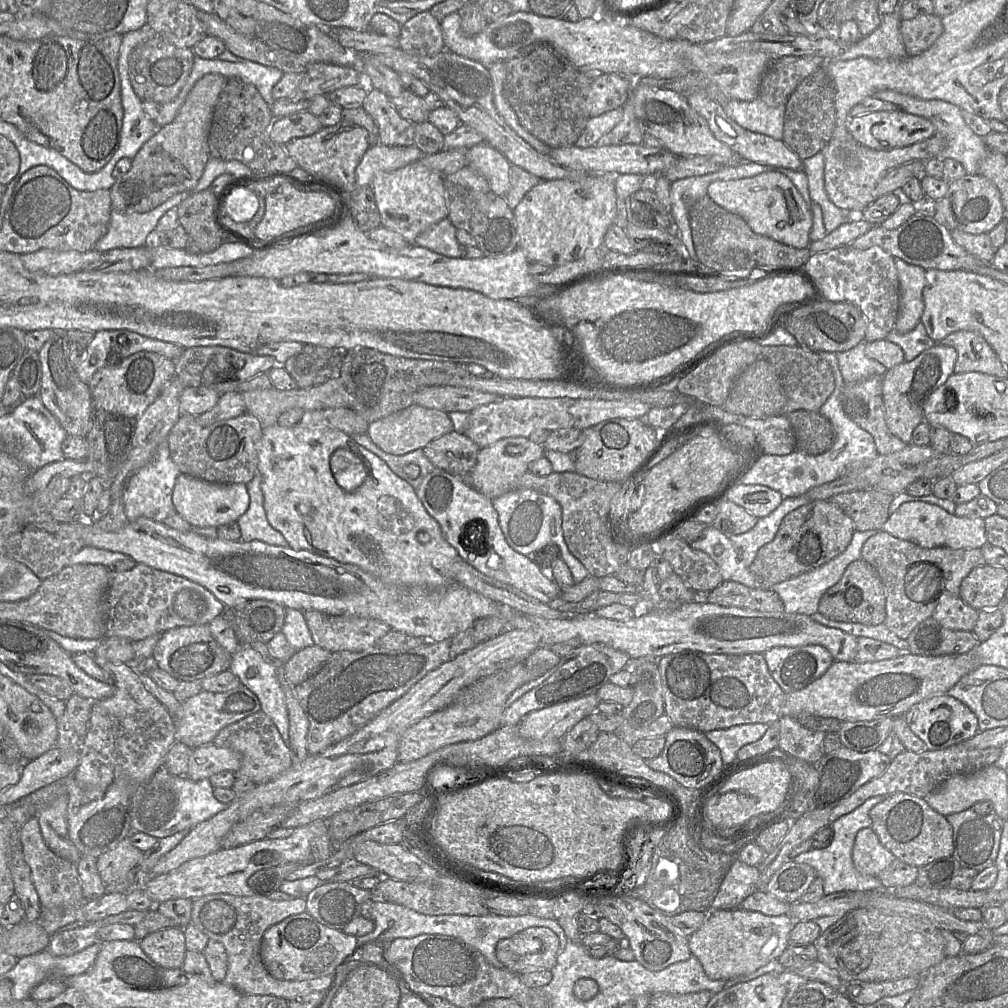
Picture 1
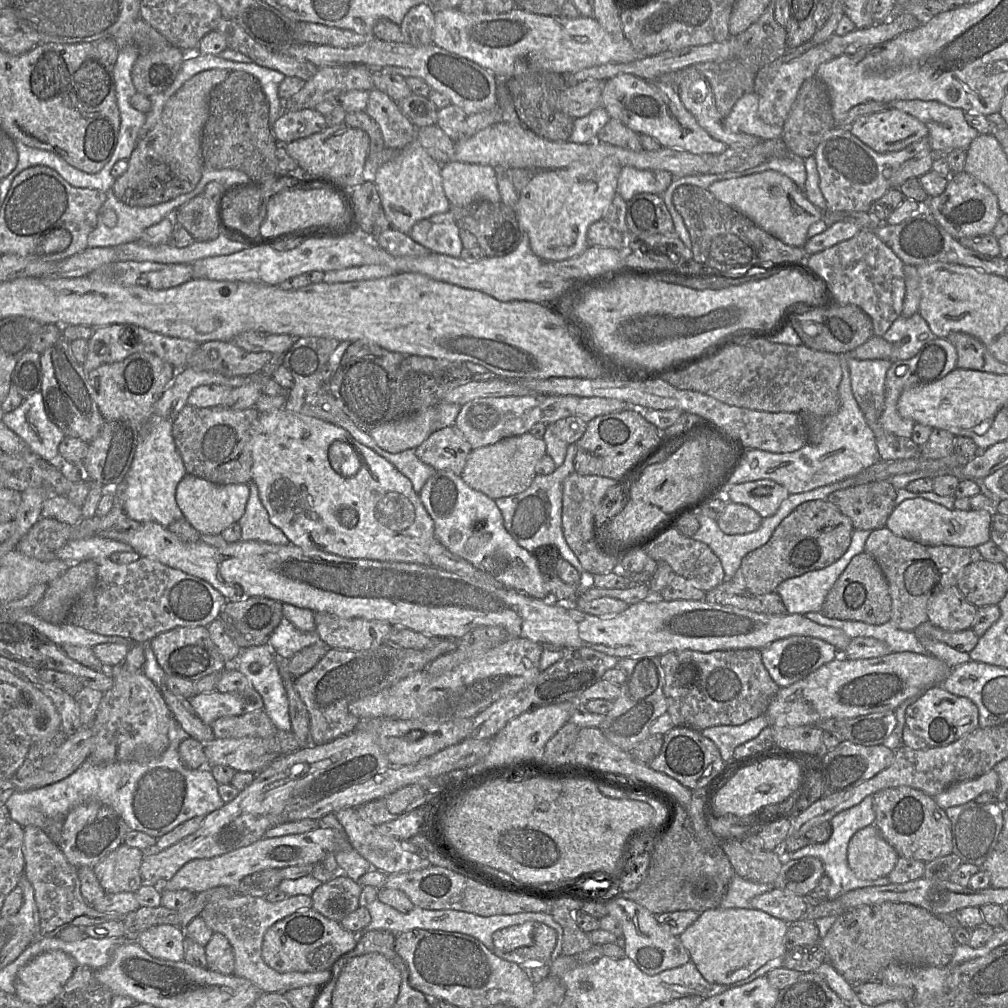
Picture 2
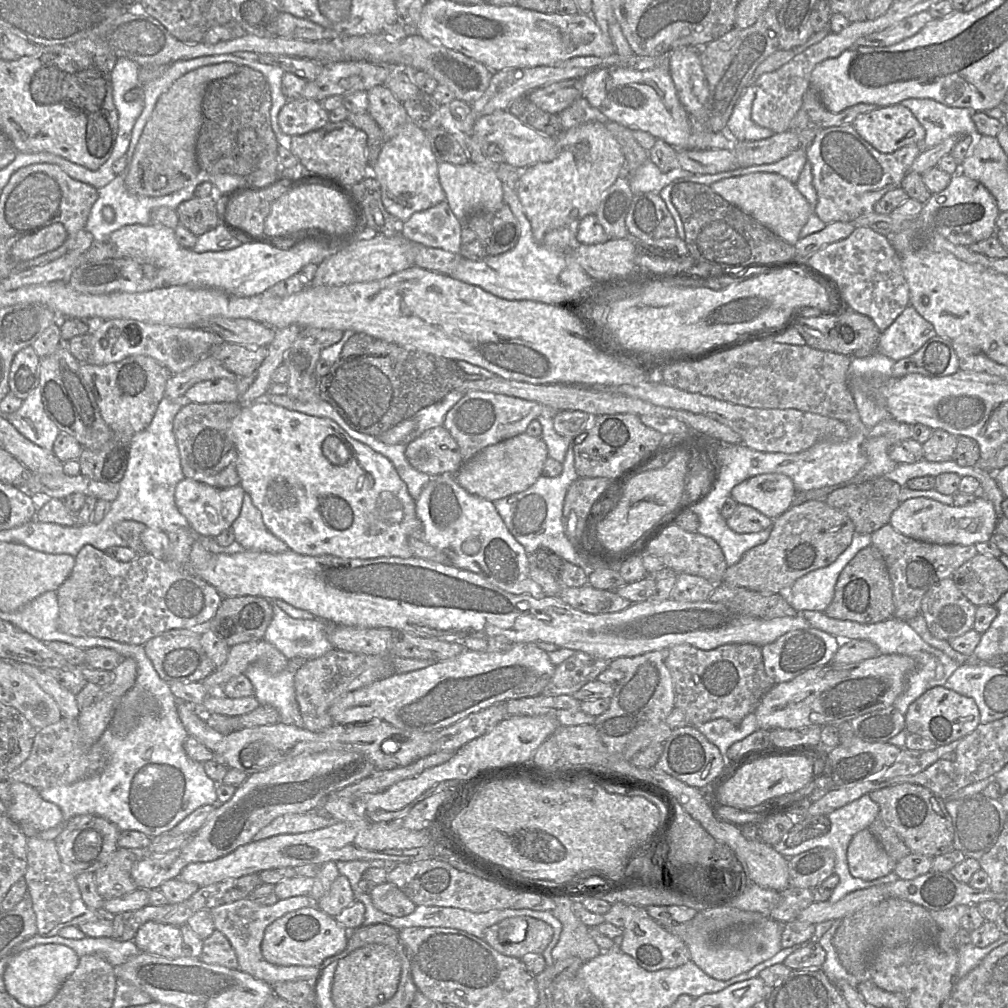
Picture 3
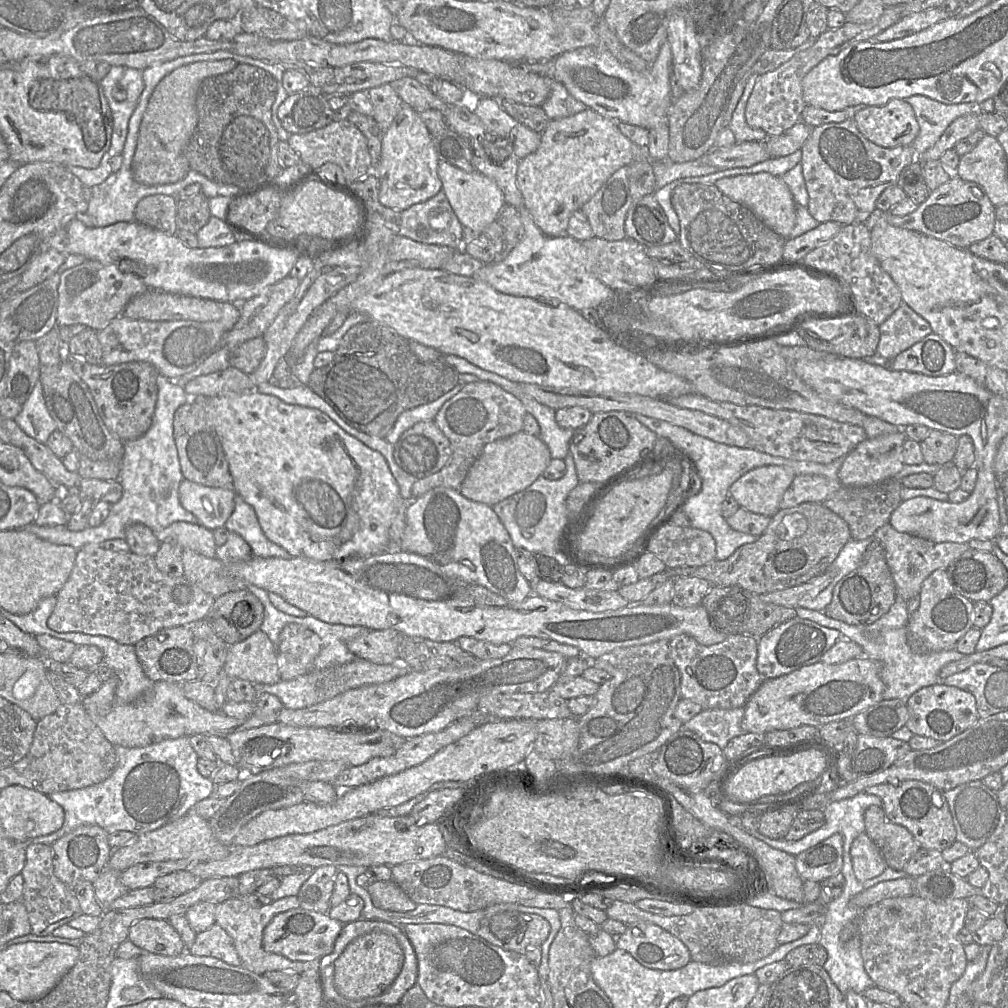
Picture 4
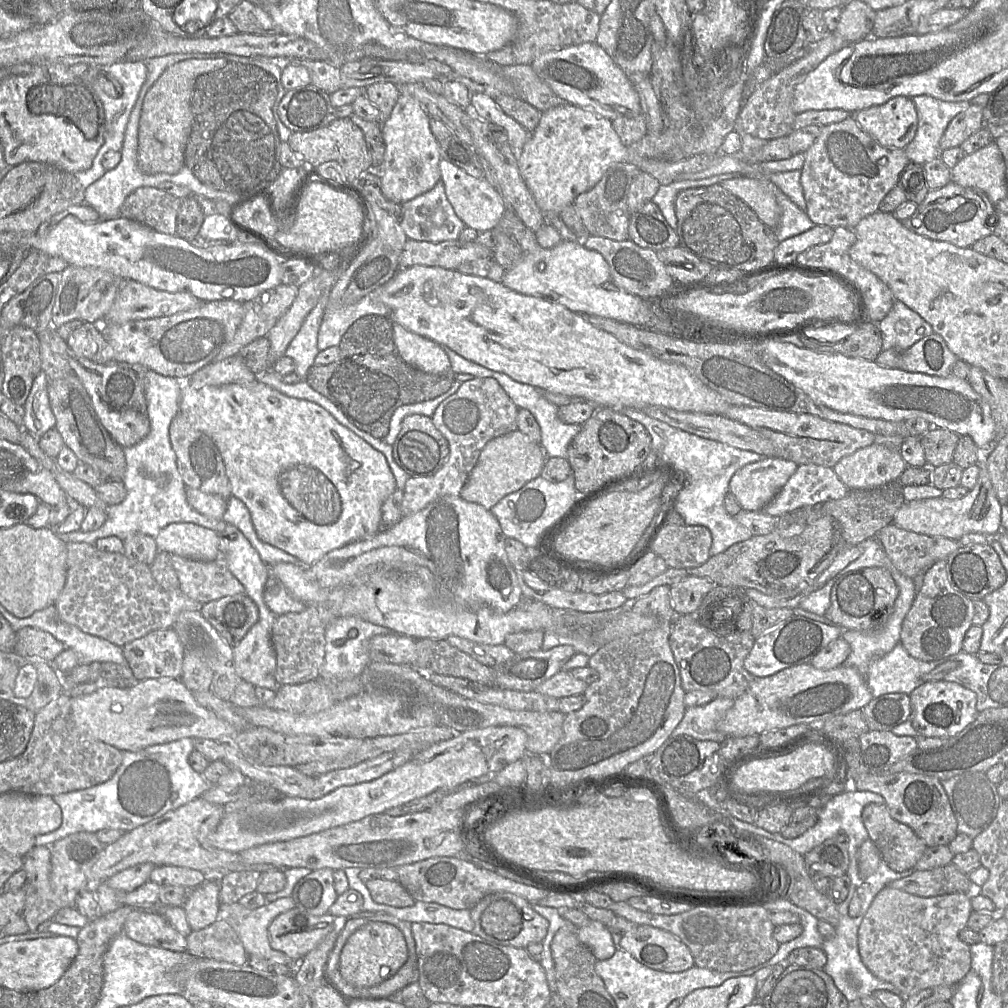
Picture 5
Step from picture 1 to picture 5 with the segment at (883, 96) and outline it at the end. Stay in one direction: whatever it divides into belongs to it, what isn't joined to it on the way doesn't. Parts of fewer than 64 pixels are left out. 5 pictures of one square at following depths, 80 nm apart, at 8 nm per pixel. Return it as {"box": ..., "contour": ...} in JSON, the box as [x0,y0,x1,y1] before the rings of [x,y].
{"box":[904,95,970,166],"contour":[[[929,95],[912,98],[917,111],[918,127],[914,139],[904,148],[913,164],[923,166],[940,157],[940,140],[950,121],[966,110],[970,101],[947,102]]]}

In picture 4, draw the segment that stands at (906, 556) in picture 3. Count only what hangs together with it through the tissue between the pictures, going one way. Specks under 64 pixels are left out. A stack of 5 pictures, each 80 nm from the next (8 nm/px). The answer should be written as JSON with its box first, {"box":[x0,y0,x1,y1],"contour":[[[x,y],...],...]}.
{"box":[872,523,970,602],"contour":[[[890,523],[879,528],[872,538],[878,540],[885,550],[886,562],[896,586],[896,595],[902,597],[907,602],[914,596],[920,595],[923,581],[932,572],[937,569],[946,570],[952,561],[970,549],[967,543],[935,543],[899,532]]]}

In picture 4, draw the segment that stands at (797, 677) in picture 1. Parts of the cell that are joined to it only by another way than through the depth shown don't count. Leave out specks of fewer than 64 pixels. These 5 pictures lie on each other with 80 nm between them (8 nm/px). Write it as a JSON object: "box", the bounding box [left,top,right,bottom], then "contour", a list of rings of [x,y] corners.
{"box":[756,618,840,679],"contour":[[[795,618],[772,628],[757,641],[756,668],[763,679],[772,679],[801,667],[820,661],[822,655],[828,651],[840,638],[838,630],[821,626],[811,620]]]}

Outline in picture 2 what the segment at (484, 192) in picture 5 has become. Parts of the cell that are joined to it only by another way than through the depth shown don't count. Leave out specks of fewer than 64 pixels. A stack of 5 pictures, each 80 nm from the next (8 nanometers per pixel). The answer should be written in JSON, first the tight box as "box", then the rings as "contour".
{"box":[441,161,501,209],"contour":[[[459,161],[441,165],[442,185],[450,209],[462,208],[481,200],[501,202],[495,167]]]}

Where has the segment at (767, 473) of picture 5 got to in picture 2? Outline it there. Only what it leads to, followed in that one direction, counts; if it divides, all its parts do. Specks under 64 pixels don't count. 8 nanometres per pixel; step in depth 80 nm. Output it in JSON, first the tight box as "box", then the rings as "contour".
{"box":[728,479,789,518],"contour":[[[762,479],[733,485],[728,492],[728,501],[746,505],[762,518],[767,518],[777,512],[789,495],[782,485]]]}

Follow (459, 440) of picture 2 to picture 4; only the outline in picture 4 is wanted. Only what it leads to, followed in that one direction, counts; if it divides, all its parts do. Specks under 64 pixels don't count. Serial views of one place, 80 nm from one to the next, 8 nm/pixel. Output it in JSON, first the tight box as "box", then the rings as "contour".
{"box":[393,421,450,479],"contour":[[[434,421],[414,424],[403,432],[393,449],[396,464],[416,479],[441,470],[450,456],[450,441]]]}

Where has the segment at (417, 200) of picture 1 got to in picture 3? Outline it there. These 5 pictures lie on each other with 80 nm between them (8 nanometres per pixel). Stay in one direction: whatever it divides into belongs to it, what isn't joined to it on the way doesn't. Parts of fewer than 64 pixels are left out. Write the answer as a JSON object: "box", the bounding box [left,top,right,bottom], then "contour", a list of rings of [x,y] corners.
{"box":[370,120,446,223],"contour":[[[410,120],[401,126],[392,138],[385,140],[376,162],[371,166],[370,174],[380,184],[385,209],[403,223],[414,213],[446,200],[438,178],[438,165],[425,131]]]}

